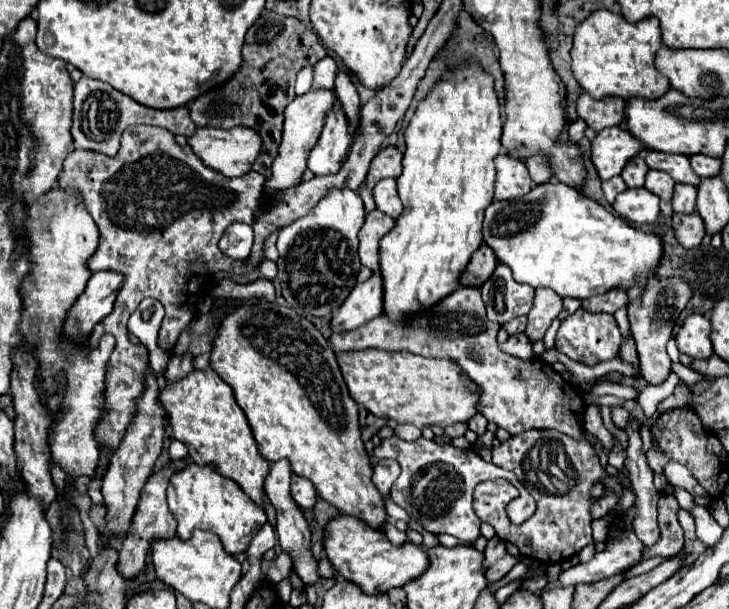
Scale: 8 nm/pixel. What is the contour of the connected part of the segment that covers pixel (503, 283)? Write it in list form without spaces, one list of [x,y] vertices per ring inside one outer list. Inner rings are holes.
[[[499,263],[495,273],[481,285],[487,319],[503,325],[519,315],[527,315],[533,305],[533,293],[533,287],[517,283],[511,269]]]

